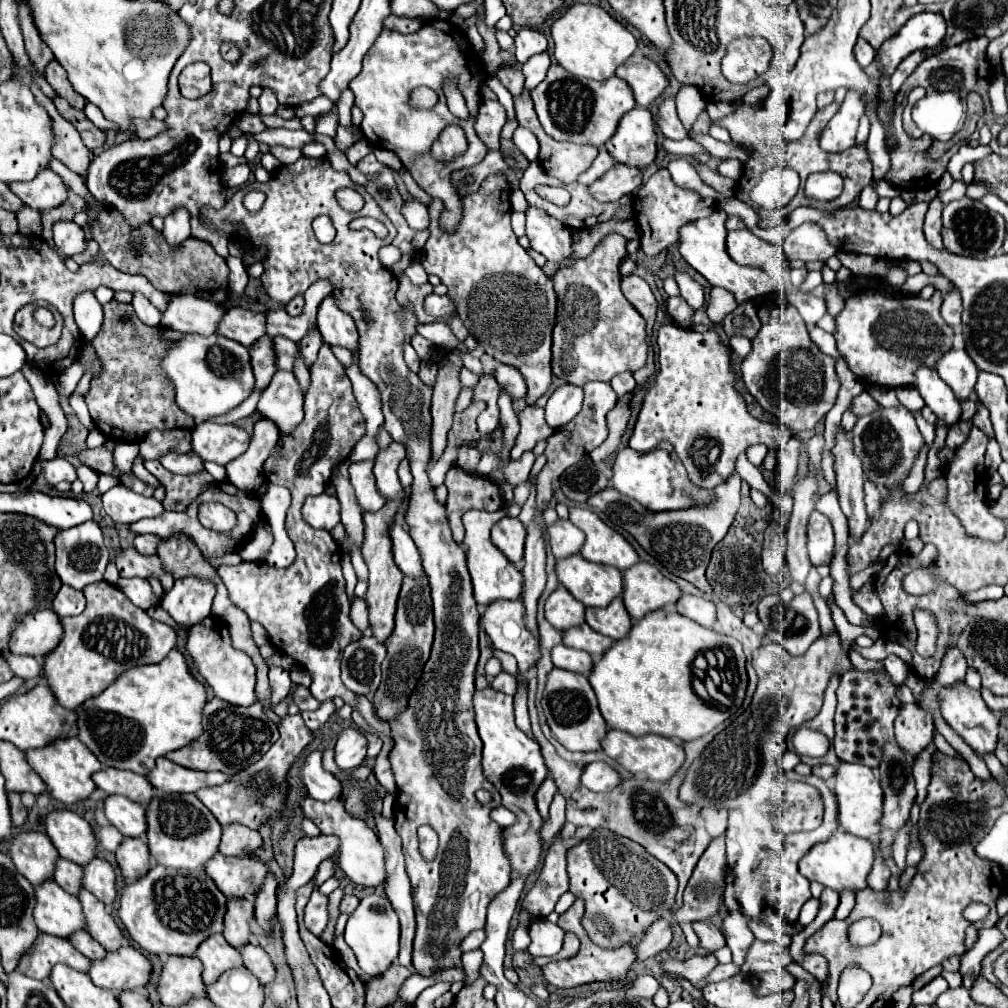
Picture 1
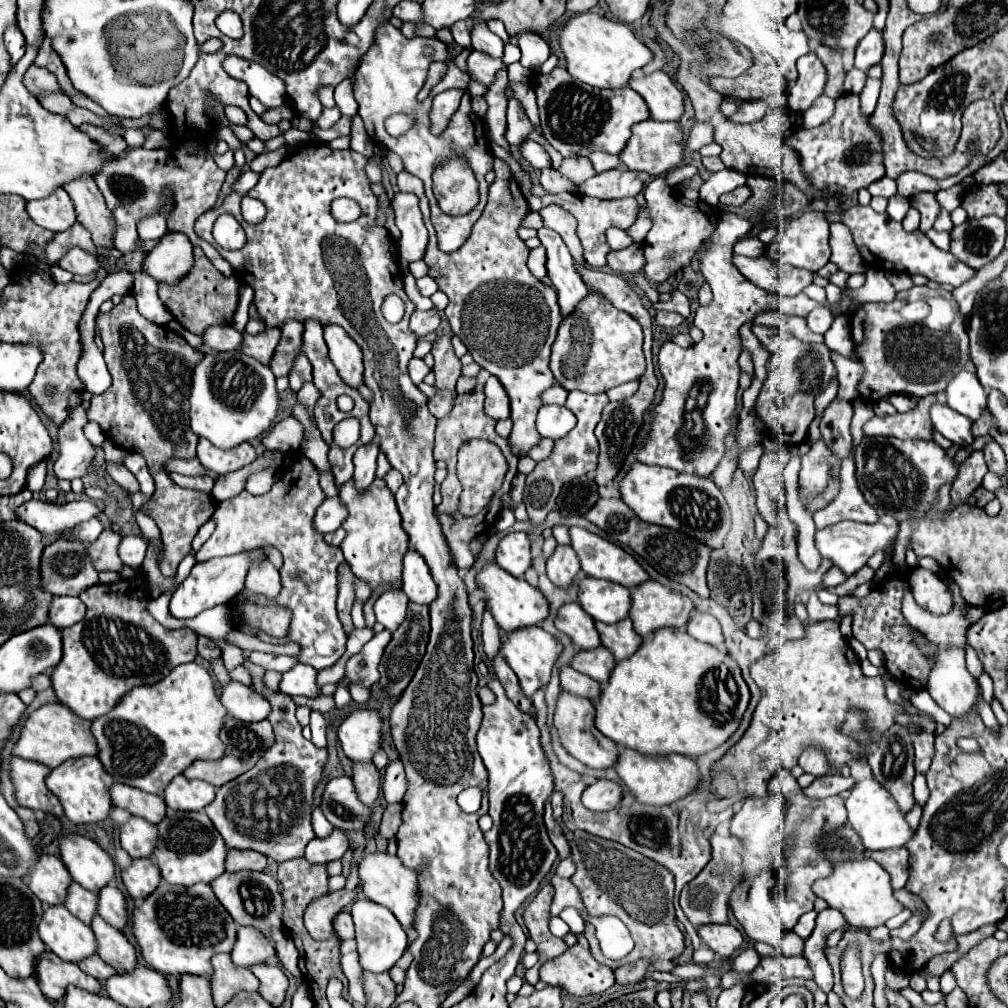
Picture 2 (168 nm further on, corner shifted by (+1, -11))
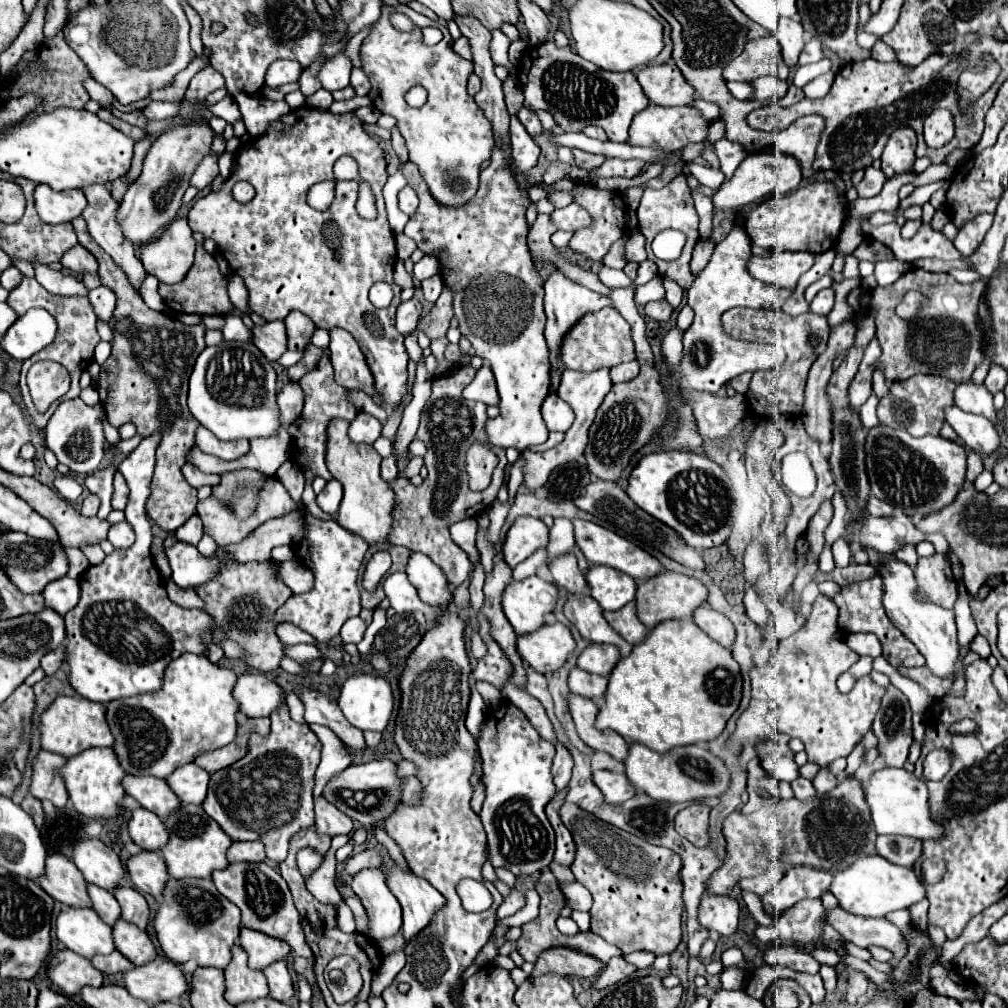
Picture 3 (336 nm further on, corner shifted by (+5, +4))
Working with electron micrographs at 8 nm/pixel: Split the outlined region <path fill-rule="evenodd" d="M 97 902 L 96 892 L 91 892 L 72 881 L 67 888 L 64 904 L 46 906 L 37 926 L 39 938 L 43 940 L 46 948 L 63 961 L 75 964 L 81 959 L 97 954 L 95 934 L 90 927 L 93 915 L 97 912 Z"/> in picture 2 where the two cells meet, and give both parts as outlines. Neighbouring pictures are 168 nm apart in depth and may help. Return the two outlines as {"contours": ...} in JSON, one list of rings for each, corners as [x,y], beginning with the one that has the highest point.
{"contours":[[[[72,881],[67,888],[64,907],[69,910],[72,915],[90,925],[93,915],[97,912],[97,894],[91,892],[76,881]]],[[[64,904],[46,906],[37,929],[46,948],[63,961],[76,964],[97,954],[95,934],[90,925],[72,915]]]]}

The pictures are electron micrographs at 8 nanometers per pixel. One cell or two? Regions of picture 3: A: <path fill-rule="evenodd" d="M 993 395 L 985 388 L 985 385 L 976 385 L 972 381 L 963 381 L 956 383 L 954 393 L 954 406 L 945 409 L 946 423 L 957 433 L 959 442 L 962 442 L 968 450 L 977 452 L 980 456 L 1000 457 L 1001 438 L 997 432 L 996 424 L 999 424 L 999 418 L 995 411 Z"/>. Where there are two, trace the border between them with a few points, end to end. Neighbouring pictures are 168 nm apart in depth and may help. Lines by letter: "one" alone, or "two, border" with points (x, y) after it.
A: two, border (954, 405), (969, 413), (982, 415), (994, 425)

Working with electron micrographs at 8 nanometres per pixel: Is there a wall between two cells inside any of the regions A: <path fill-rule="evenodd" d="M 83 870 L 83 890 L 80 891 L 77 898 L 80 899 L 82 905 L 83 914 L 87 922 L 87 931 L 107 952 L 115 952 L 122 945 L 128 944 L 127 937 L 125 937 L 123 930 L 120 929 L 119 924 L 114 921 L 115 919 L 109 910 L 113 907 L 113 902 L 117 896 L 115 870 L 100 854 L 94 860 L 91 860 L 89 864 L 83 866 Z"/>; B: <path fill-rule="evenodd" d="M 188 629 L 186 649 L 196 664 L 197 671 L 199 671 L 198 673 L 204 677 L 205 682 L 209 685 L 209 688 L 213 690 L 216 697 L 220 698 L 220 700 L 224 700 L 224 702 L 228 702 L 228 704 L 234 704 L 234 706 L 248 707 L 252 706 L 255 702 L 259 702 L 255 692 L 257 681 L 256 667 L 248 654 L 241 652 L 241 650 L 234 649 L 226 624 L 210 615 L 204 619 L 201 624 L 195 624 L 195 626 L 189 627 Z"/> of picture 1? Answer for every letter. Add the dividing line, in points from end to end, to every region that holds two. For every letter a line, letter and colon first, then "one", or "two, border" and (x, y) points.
A: two, border (83, 889), (88, 889), (109, 908)
B: one

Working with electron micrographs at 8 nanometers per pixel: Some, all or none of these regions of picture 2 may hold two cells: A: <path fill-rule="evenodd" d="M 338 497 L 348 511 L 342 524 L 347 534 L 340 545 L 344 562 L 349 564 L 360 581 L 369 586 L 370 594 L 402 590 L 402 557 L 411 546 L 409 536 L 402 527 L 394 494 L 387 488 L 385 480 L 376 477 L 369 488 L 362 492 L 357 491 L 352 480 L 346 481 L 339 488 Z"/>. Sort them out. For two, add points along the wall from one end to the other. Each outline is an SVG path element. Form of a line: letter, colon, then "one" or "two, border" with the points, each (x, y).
A: one

